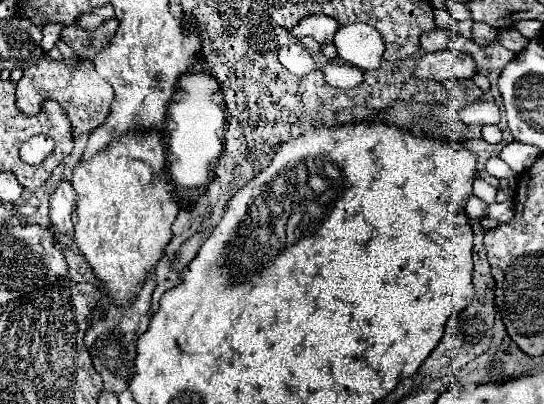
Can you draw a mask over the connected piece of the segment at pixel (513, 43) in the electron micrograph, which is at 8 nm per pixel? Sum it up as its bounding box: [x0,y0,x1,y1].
[498,28,526,52]

